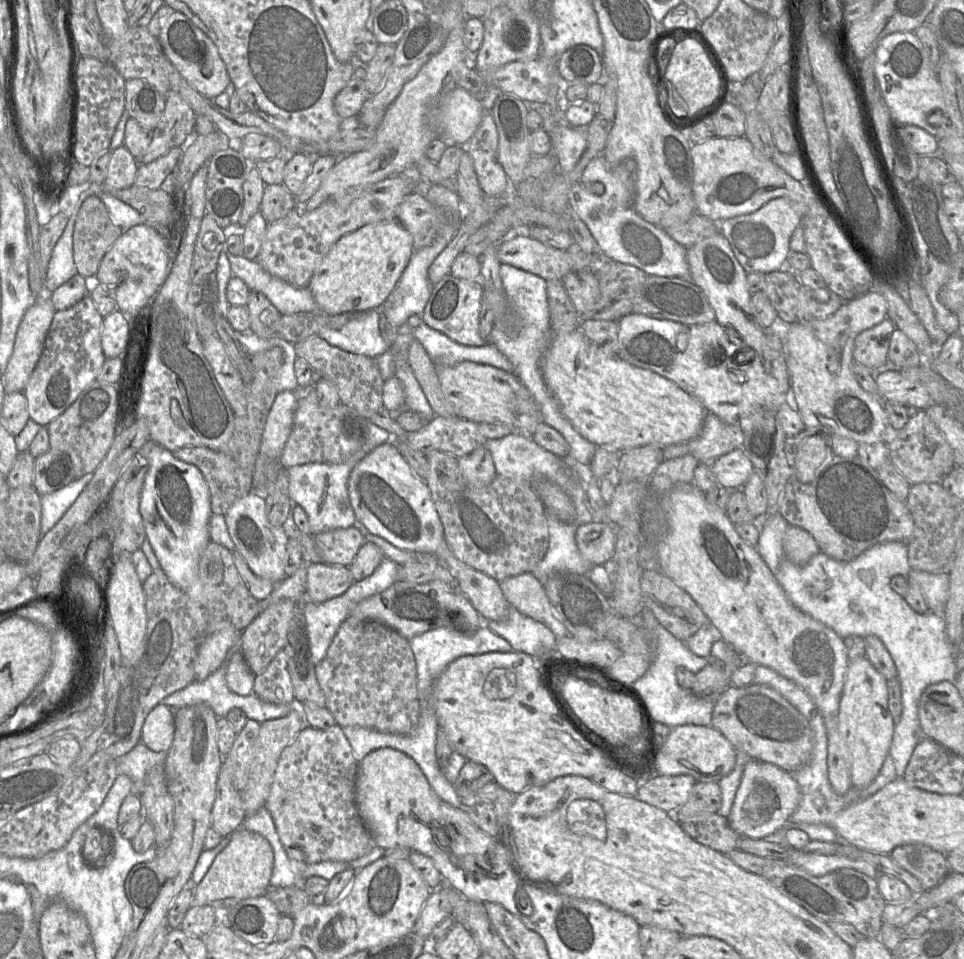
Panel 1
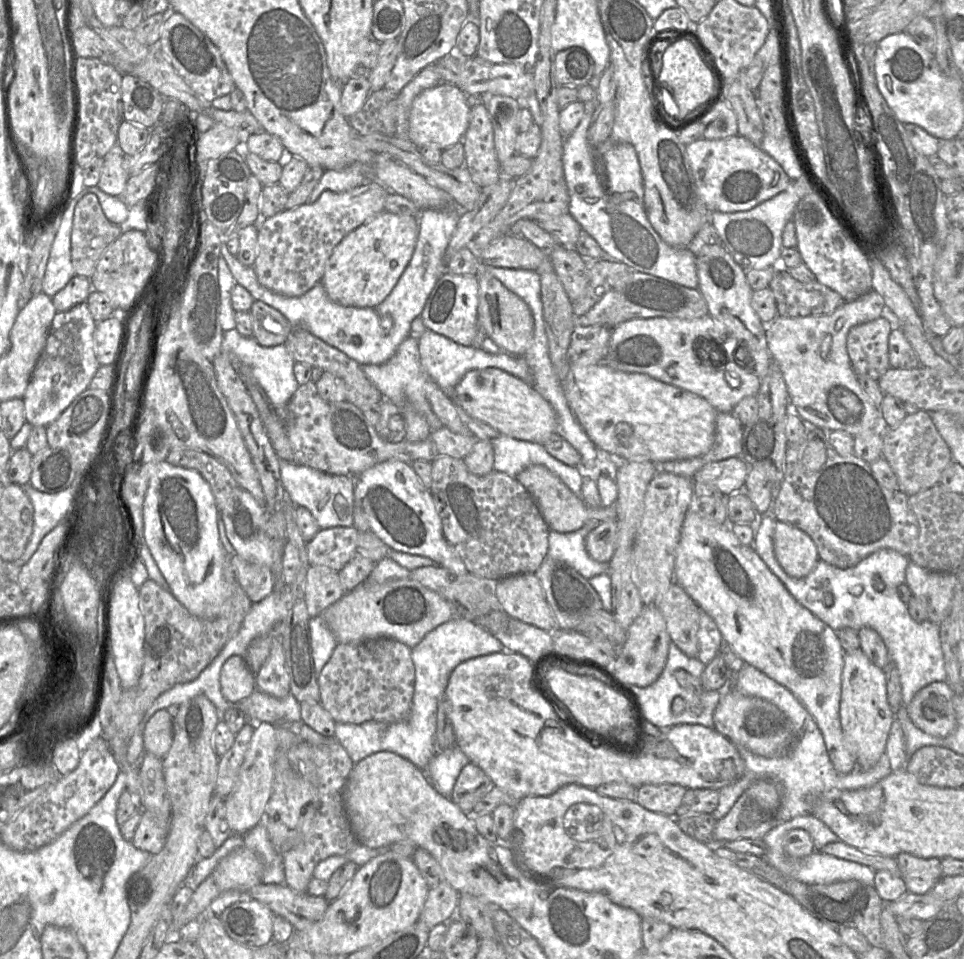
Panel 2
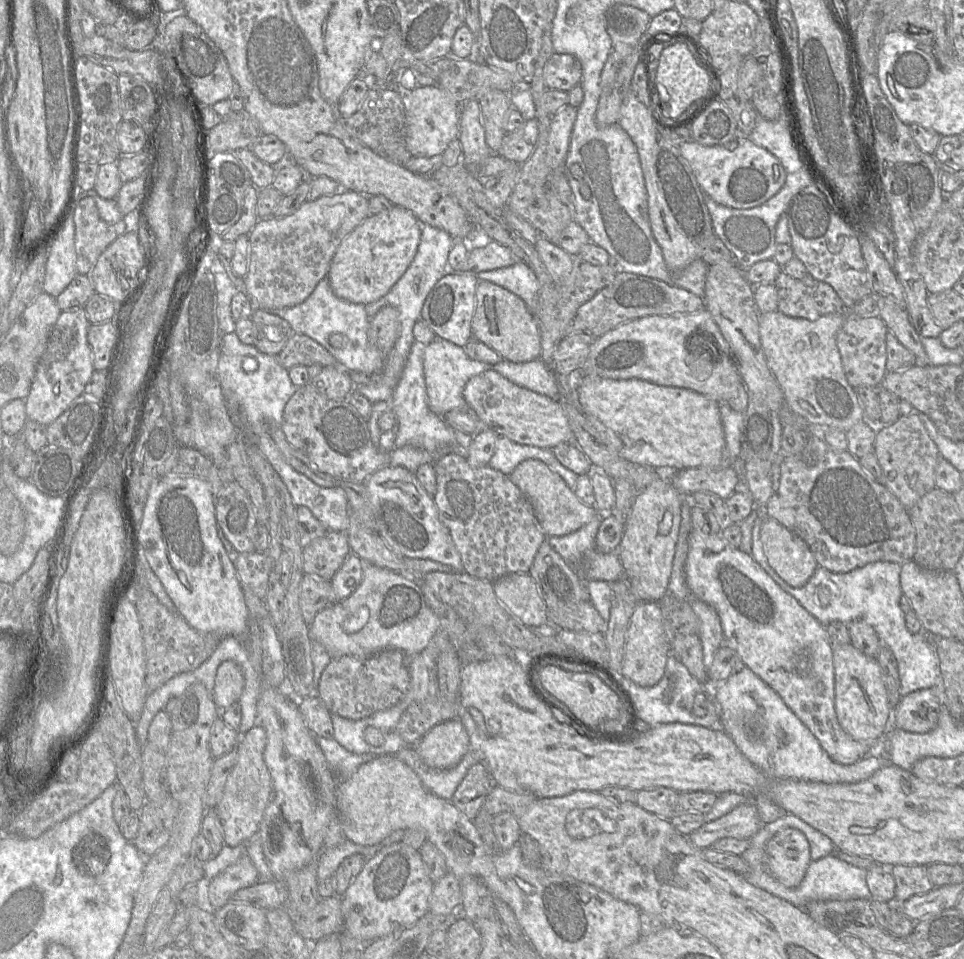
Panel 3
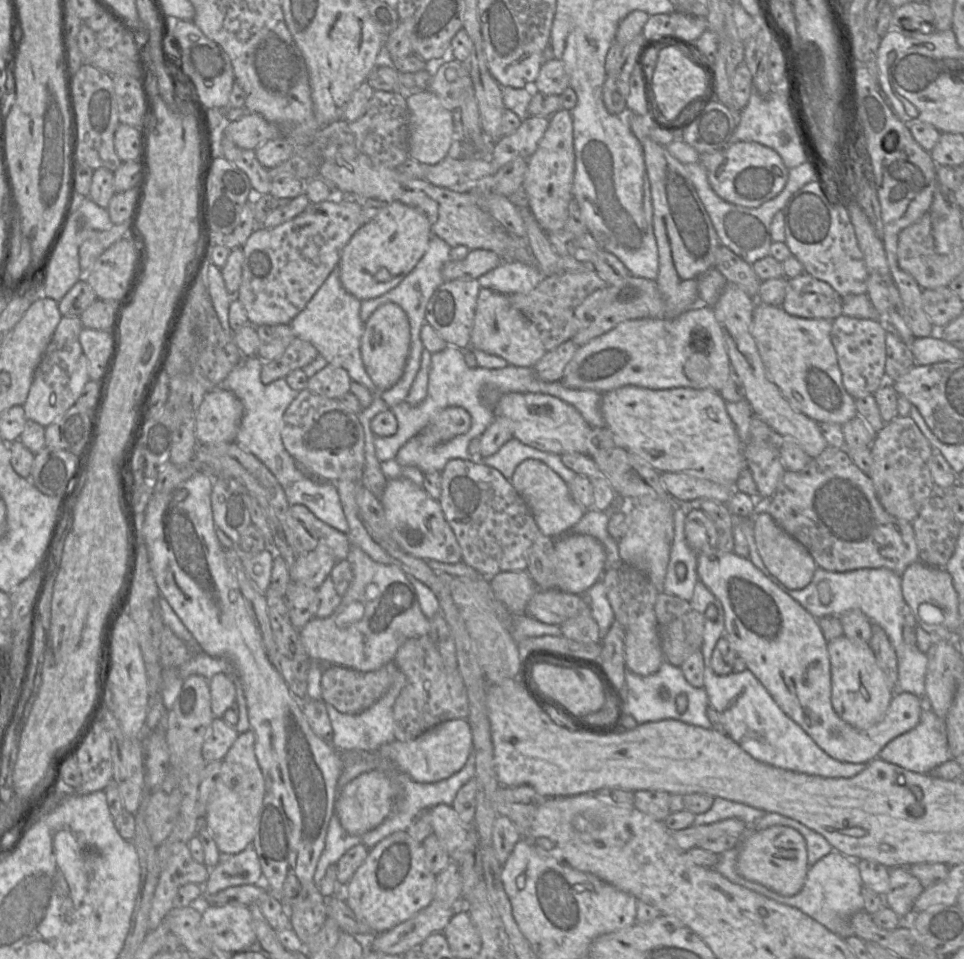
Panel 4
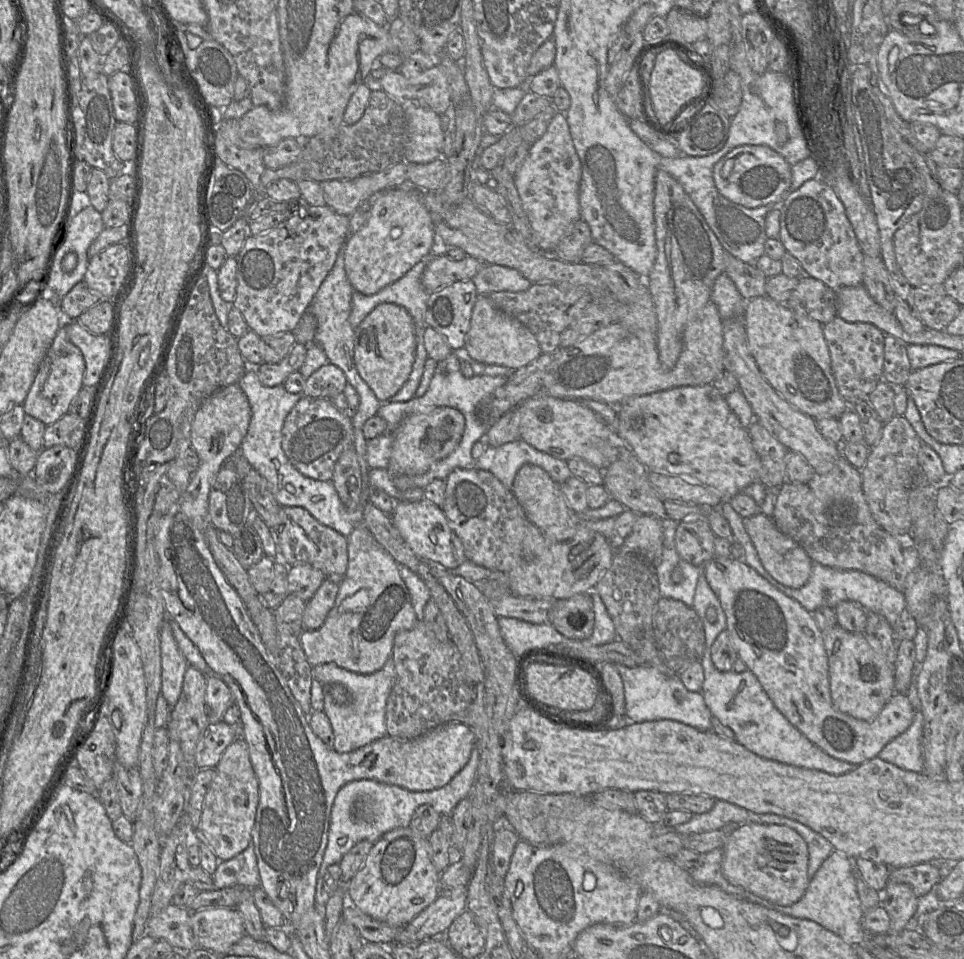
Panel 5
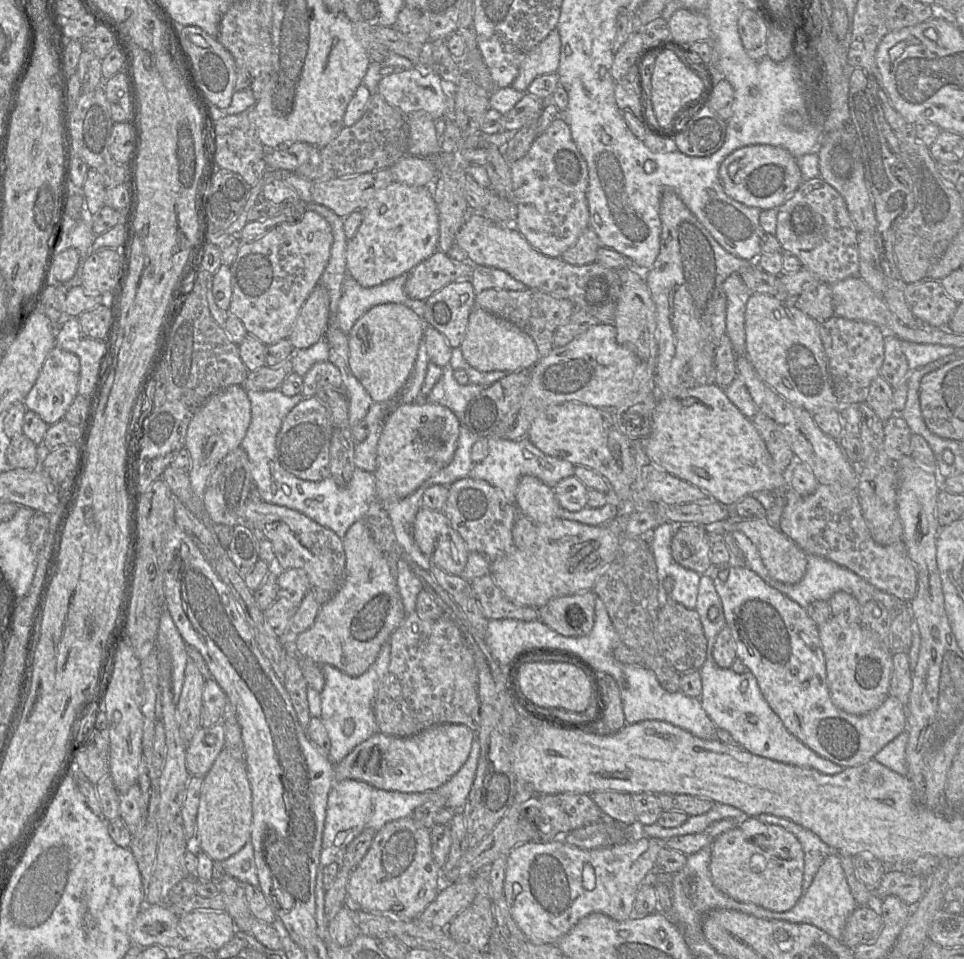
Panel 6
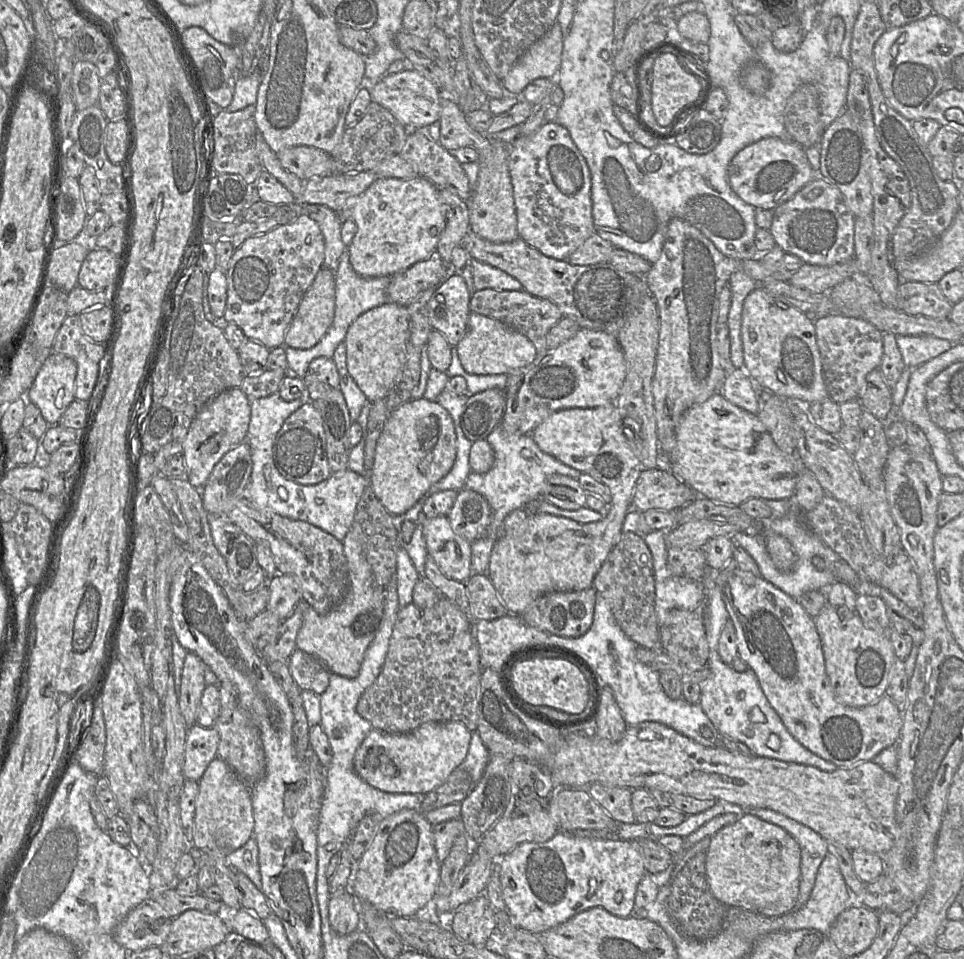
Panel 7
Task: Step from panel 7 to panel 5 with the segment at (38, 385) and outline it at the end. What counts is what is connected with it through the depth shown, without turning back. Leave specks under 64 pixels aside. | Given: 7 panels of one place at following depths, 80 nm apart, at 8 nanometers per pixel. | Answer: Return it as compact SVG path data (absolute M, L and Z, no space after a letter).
M65 325L59 328L42 360L37 375L23 403L24 411L46 426L55 423L70 411L70 404L83 388L85 360L81 350L67 337Z

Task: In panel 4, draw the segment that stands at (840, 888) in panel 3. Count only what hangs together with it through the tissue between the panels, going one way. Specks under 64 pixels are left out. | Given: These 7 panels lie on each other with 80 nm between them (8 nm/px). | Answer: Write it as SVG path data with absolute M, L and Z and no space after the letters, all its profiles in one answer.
M739 844L732 849L719 853L719 860L713 867L731 882L760 893L779 903L799 909L832 933L842 939L854 935L850 919L855 913L864 910L864 899L861 894L863 885L857 862L833 850L809 867L803 888L795 895L783 896L757 882L752 882L738 874L736 862Z

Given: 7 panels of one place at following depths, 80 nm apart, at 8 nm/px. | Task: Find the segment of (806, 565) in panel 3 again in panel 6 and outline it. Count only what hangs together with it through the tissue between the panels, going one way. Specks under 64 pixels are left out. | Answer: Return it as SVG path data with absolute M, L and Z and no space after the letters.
M730 516L727 520L708 524L704 526L704 529L712 539L734 531L743 533L756 546L770 577L778 582L788 585L796 584L805 575L807 554L785 534L780 532L778 528L773 528L765 517L760 519L741 519L736 516Z

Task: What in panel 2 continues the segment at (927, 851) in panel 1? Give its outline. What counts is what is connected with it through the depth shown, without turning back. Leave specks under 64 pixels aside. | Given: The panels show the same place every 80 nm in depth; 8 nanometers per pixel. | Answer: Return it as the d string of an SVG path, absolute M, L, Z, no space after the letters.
M902 852L895 859L908 893L926 894L942 878L939 858L925 859Z

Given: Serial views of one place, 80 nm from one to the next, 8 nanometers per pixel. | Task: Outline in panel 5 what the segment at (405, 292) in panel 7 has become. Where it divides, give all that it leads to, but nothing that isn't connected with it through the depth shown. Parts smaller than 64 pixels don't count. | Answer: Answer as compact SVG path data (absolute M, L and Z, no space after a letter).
M435 247L433 256L427 264L423 275L422 285L430 295L455 282L472 280L484 264L471 256L466 256L461 261L448 257L448 247Z

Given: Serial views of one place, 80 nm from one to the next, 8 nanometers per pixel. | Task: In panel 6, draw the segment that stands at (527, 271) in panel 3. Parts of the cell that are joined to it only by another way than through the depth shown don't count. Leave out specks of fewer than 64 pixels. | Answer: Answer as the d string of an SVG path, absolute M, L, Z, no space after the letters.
M480 265L474 266L471 284L476 295L488 289L511 291L524 291L528 289L525 284L513 278L506 271Z

